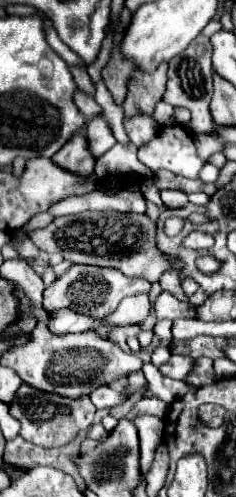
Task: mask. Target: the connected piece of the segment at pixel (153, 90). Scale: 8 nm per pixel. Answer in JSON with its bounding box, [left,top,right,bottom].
[123,65,167,121]

